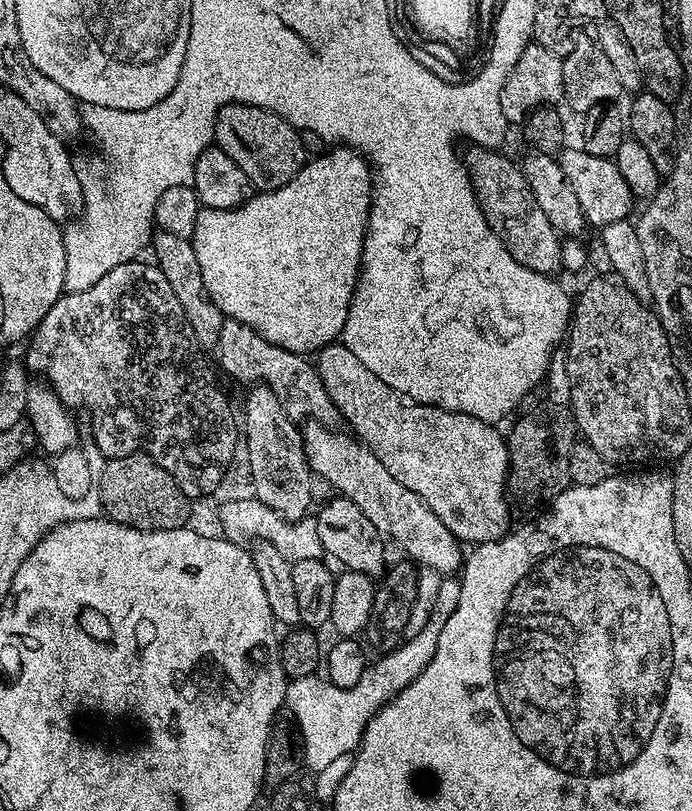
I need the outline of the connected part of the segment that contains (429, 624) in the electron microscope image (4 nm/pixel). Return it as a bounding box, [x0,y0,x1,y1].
[284,569,460,772]

